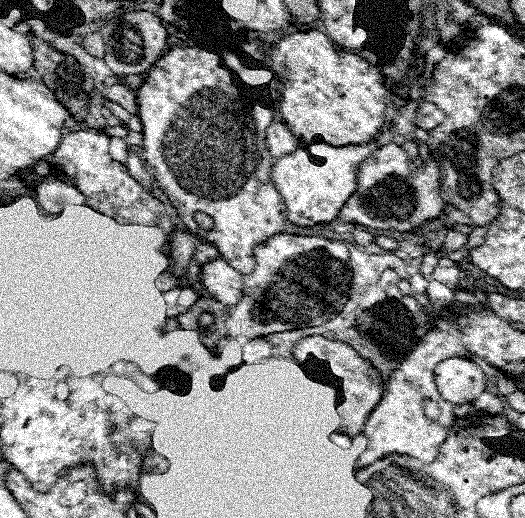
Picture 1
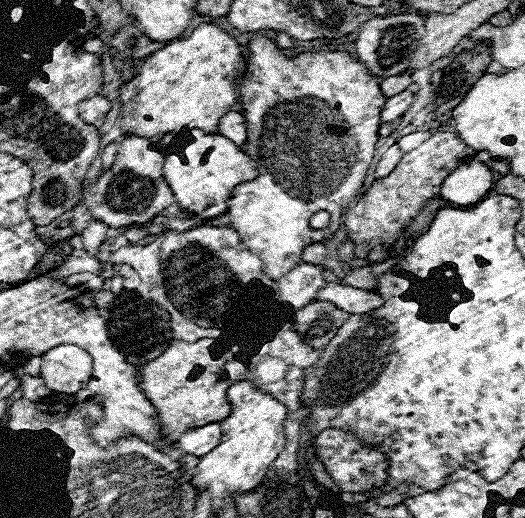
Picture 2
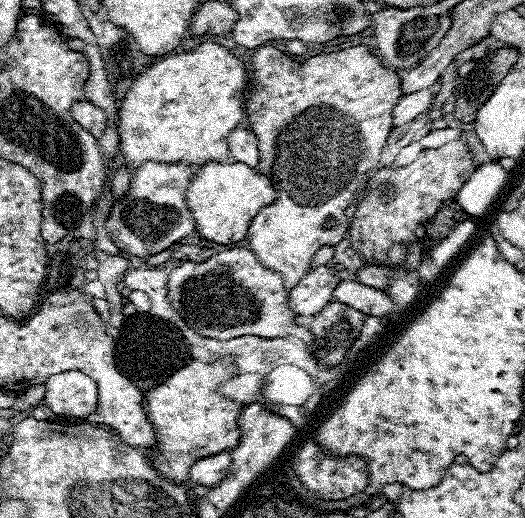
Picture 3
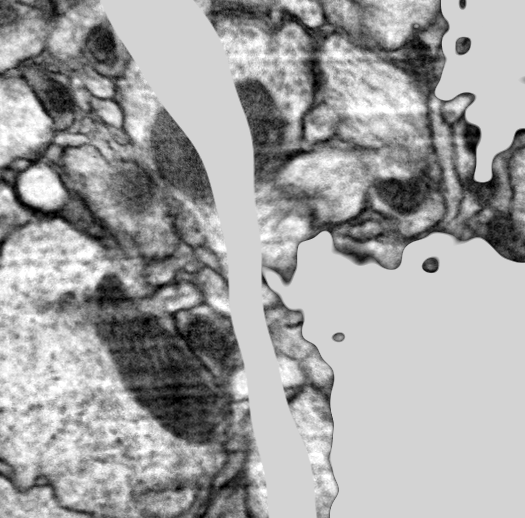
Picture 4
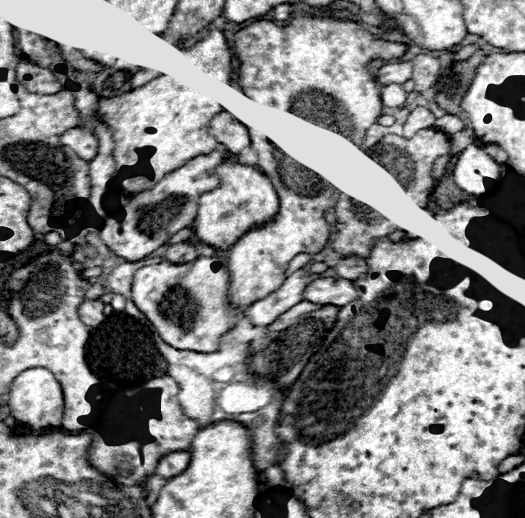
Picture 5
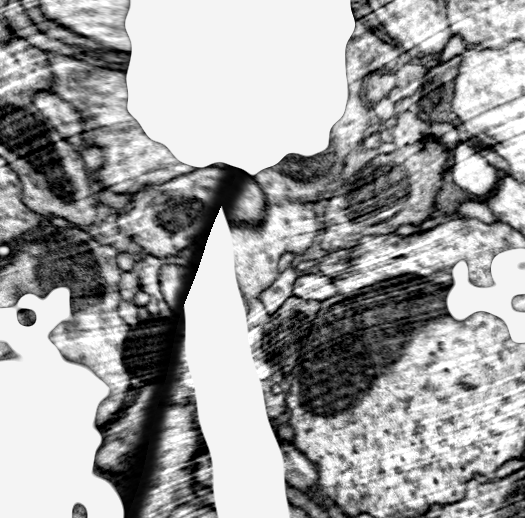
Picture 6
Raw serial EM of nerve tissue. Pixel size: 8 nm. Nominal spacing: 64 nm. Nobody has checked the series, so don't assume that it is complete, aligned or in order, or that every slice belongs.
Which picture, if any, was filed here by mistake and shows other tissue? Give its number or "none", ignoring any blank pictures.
none

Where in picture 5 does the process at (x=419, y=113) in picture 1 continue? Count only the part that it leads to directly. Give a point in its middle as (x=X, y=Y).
(x=79, y=138)

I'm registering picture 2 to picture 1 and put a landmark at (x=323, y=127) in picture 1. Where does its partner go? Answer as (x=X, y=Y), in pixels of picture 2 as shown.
(x=195, y=113)

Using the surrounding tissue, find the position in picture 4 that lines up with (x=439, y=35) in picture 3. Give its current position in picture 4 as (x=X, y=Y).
(x=83, y=48)

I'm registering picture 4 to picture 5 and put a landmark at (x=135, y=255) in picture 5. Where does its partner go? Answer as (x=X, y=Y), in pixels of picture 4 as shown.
(x=408, y=231)

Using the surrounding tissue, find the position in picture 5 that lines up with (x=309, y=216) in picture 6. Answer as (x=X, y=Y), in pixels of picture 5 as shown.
(x=317, y=218)

